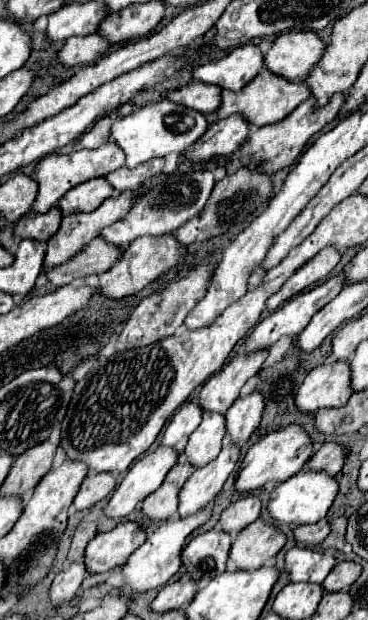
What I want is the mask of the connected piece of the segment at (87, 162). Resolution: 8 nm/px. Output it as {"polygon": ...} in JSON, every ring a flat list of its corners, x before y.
{"polygon":[[108,141,106,145,102,145,94,151,78,149,70,157,68,155,56,155,56,153,46,155,44,159,38,161,36,171,34,171,34,179,36,179,40,189,38,189,38,195,34,199,32,211,38,211,38,213,50,211,66,191,70,191,72,187,76,187,84,181,90,181,90,179,96,179,96,177,106,177,110,171,120,169,124,165,124,161,126,161,126,157,124,157,122,149,118,149,118,145,114,145,112,141]]}

